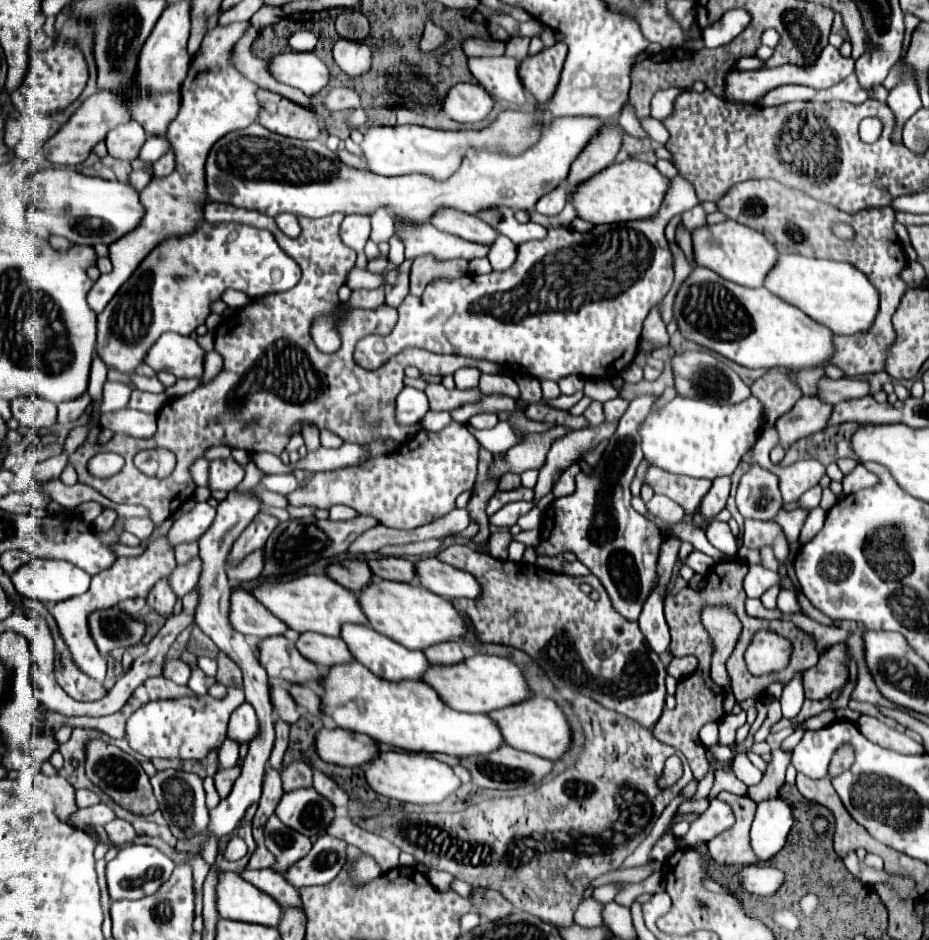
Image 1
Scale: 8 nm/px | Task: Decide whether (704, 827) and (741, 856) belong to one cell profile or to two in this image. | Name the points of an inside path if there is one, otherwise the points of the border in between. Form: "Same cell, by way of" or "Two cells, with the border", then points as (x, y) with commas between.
Two cells, with the border (707, 844), (712, 839), (715, 839), (715, 836), (731, 828), (735, 823), (735, 817), (733, 816), (730, 804), (716, 799)

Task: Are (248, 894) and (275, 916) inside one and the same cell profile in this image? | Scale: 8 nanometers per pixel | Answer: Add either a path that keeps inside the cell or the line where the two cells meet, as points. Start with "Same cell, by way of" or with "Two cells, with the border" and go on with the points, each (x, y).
Same cell, by way of (261, 905)

